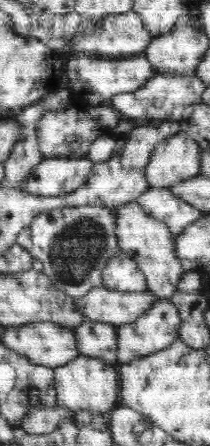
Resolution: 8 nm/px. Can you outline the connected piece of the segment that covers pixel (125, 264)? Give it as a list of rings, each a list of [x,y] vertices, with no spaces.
[[[126,254],[111,259],[102,270],[102,284],[113,291],[140,292],[147,289],[145,274]]]

